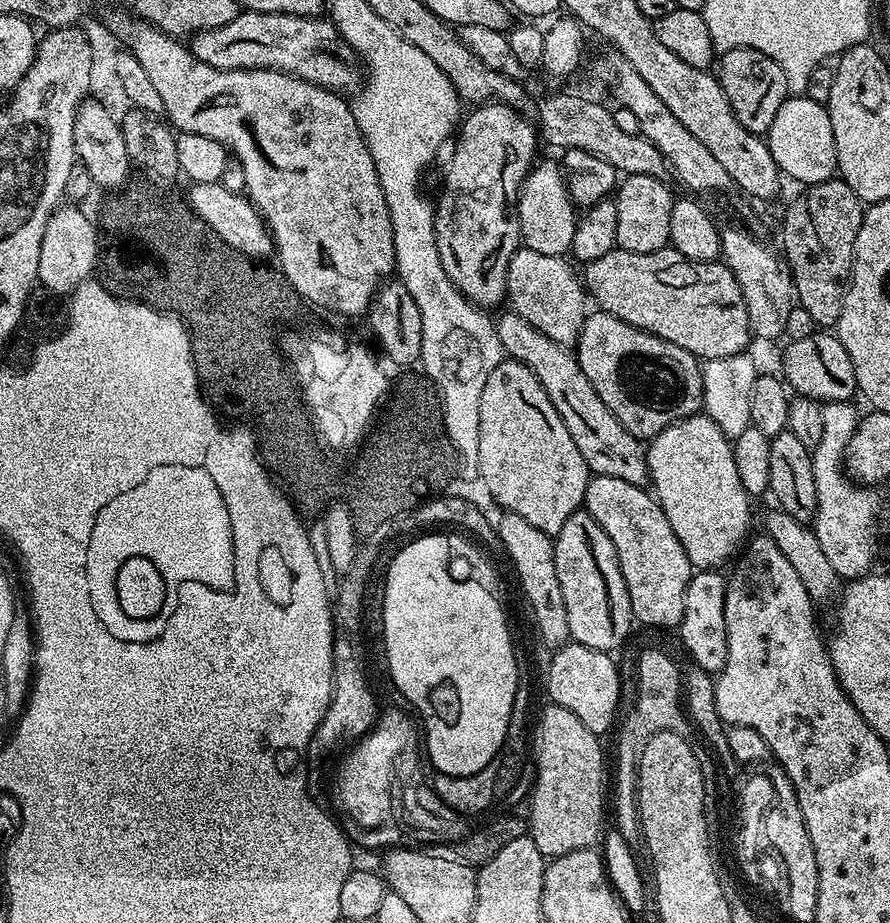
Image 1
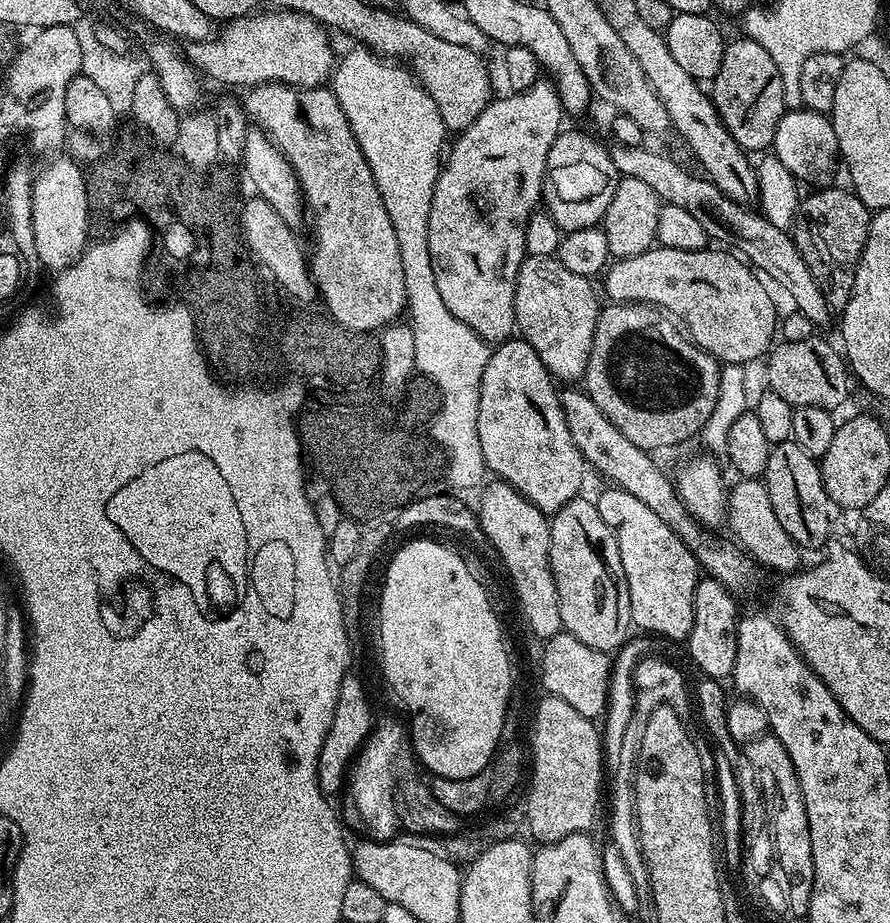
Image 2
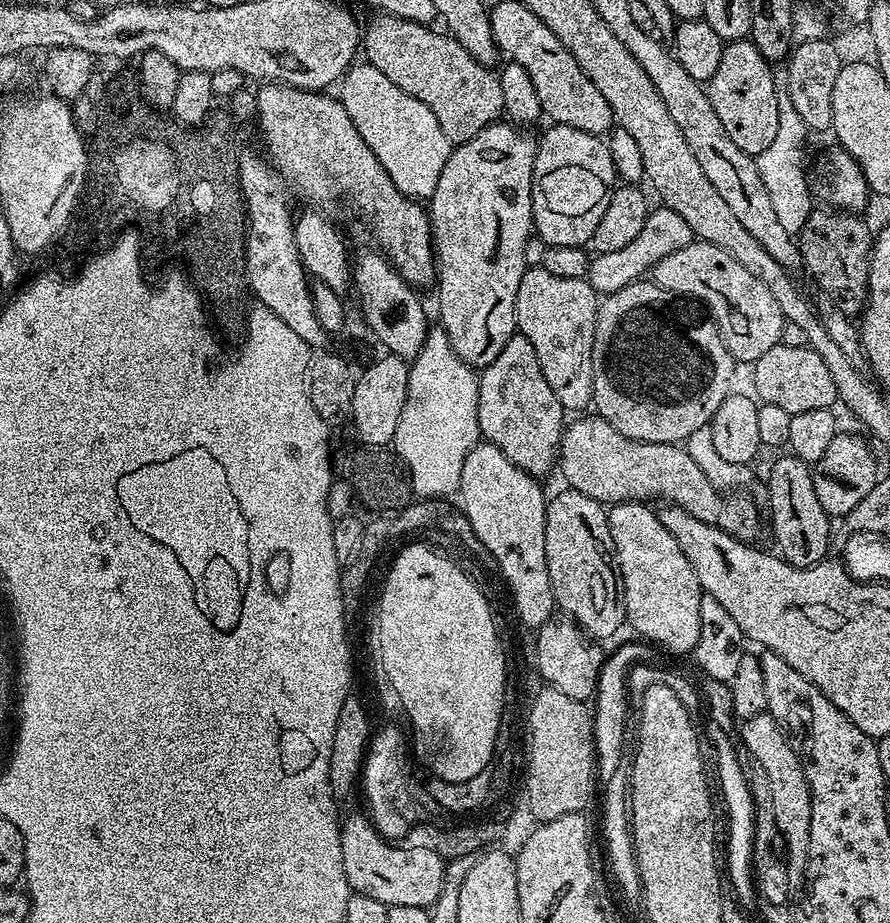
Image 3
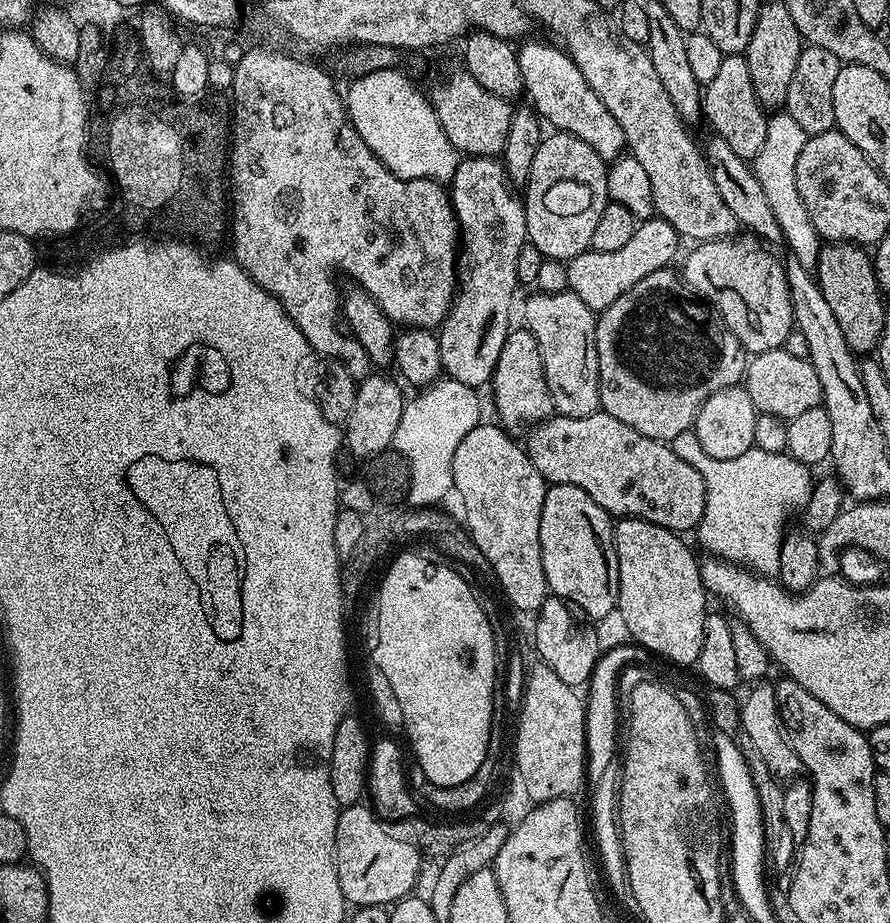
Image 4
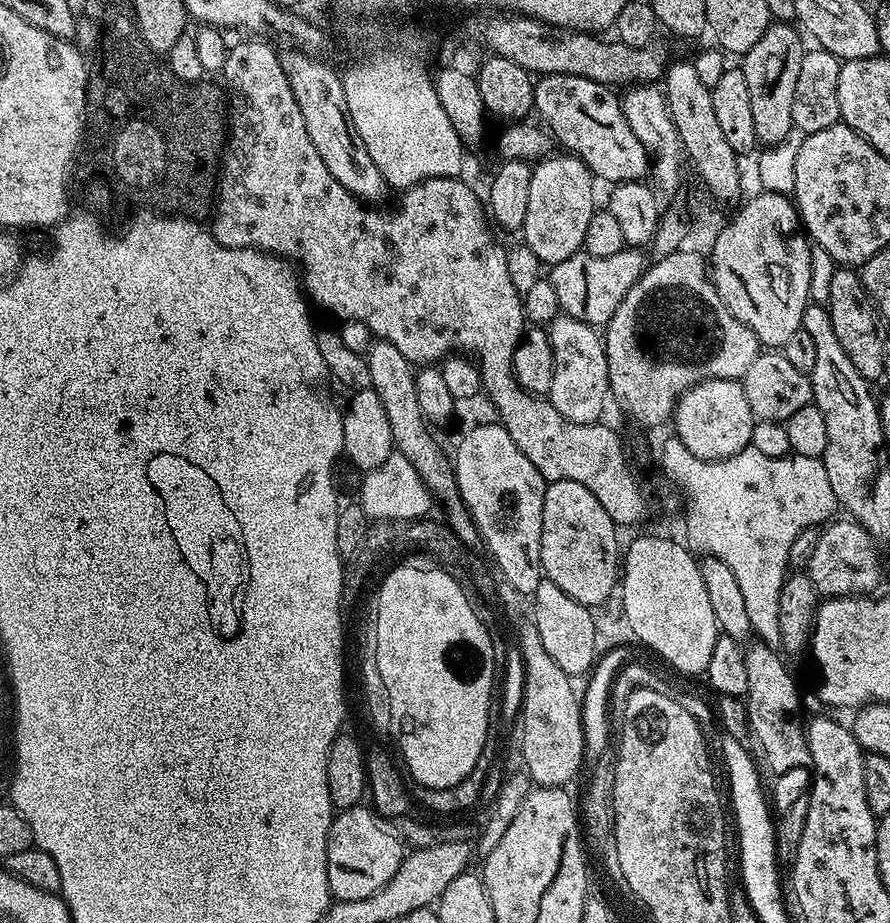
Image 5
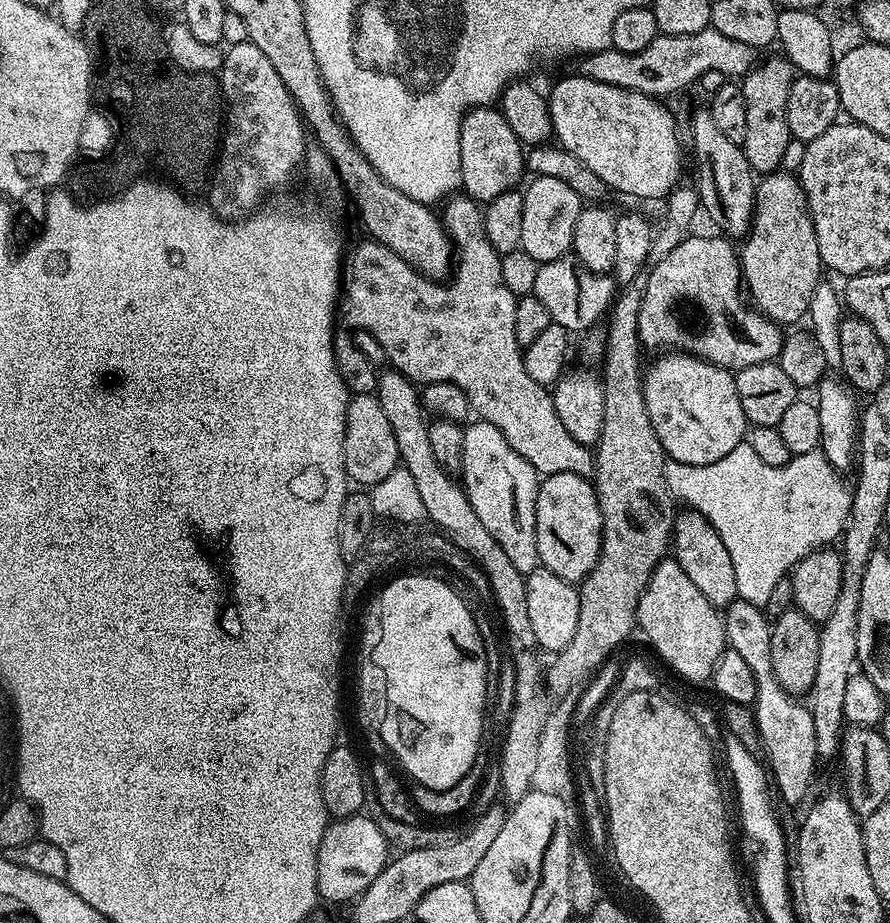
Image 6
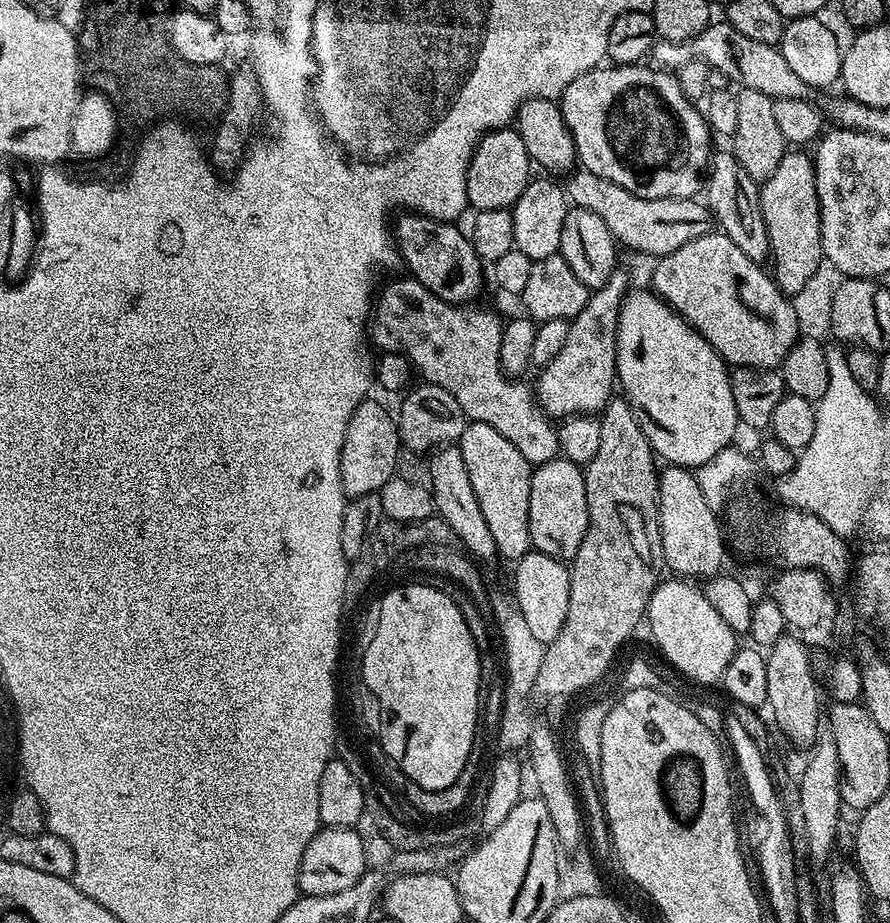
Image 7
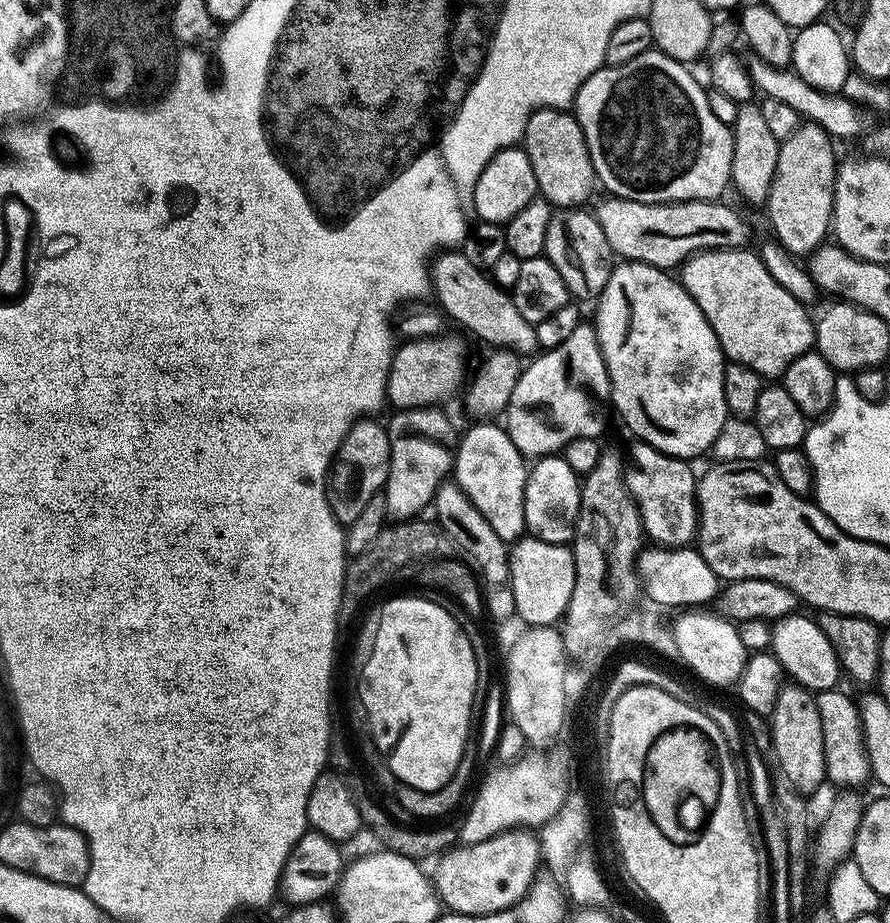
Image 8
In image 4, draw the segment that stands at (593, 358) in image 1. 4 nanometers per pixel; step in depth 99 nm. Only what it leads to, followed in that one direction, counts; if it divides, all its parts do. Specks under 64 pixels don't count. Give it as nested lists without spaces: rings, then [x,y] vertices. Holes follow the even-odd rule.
[[[666,267],[646,274],[638,286],[630,286],[618,302],[599,313],[596,322],[601,409],[618,418],[618,422],[634,426],[638,434],[665,442],[671,442],[695,425],[698,410],[710,394],[737,387],[743,381],[746,367],[745,350],[719,312],[693,293],[679,271],[672,271]]]

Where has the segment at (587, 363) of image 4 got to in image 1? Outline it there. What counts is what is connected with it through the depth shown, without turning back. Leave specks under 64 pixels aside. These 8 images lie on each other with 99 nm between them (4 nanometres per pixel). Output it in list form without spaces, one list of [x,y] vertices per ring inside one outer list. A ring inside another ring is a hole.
[[[521,246],[517,248],[514,258],[510,258],[506,293],[511,311],[526,318],[526,322],[530,322],[534,330],[546,334],[546,338],[565,346],[575,345],[586,315],[584,286],[577,269],[575,272],[571,266],[564,256],[538,254],[538,250]]]

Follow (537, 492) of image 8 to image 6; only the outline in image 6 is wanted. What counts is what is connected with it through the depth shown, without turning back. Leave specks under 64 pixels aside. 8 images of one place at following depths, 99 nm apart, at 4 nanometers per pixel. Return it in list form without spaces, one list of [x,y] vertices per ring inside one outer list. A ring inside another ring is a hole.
[[[550,474],[540,481],[538,498],[536,499],[536,537],[538,538],[538,554],[540,564],[549,568],[558,578],[579,582],[594,570],[600,557],[600,535],[602,534],[602,514],[600,503],[596,497],[593,481],[578,474]]]

